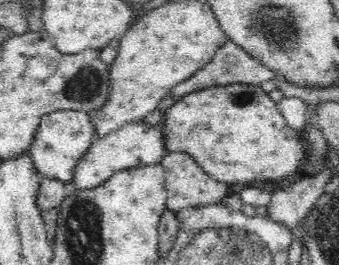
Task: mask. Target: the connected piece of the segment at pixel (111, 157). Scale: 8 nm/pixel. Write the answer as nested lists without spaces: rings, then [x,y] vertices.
[[[142,121],[127,123],[119,130],[95,138],[91,142],[91,146],[87,148],[87,154],[75,164],[71,182],[79,190],[95,188],[103,184],[105,180],[109,180],[119,170],[160,164],[163,156],[167,153],[163,127],[159,125],[151,126],[149,123]]]

